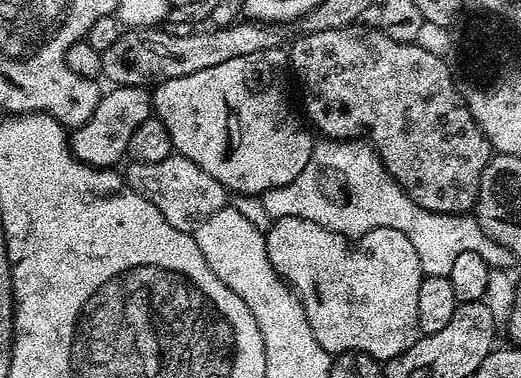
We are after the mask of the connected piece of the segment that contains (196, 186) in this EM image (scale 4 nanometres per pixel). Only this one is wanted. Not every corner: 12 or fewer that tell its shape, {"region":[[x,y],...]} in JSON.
{"region":[[186,155],[131,179],[177,231],[227,206],[225,184]]}

